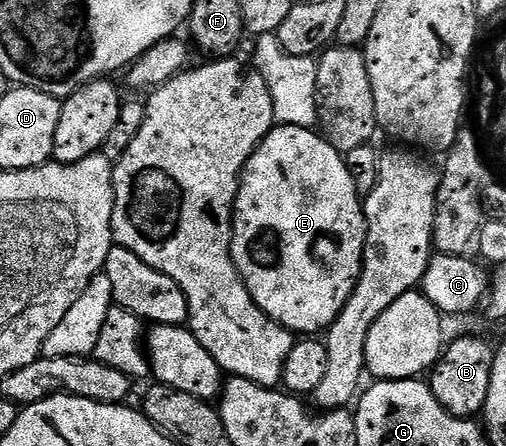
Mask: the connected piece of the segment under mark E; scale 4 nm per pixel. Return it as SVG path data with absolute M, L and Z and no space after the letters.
M274 125L269 135L258 144L257 150L247 160L241 171L241 184L237 187L237 198L233 201L233 263L239 276L245 282L247 292L263 308L271 320L297 336L317 336L328 331L330 324L343 312L351 292L361 275L363 252L365 251L365 208L362 195L357 192L353 173L347 168L343 155L333 147L316 129L308 126Z

